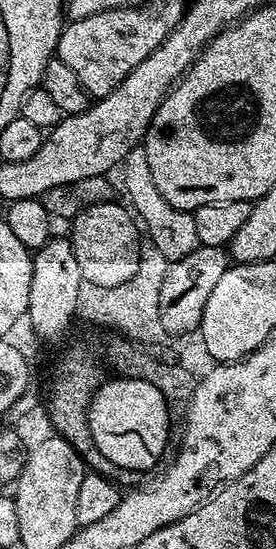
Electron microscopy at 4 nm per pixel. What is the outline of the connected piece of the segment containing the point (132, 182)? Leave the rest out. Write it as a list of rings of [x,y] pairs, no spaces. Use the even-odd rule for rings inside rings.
[[[143,149],[131,150],[129,156],[113,164],[113,168],[107,171],[105,177],[116,195],[124,194],[127,197],[126,205],[141,223],[149,242],[156,246],[168,263],[189,255],[200,246],[197,228],[193,225],[193,213],[173,208],[173,204],[169,204],[169,200],[165,200],[161,192],[157,192],[157,184],[153,184],[153,172],[149,172],[149,160]]]

